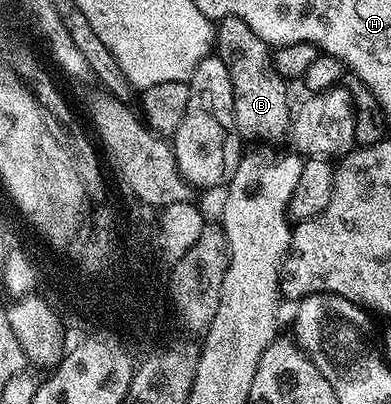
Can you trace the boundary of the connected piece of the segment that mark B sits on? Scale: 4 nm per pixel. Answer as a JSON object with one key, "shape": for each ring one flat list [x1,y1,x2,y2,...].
{"shape":[[224,17,222,21,218,22,215,31,215,43,214,48,217,50,217,56,227,63,229,67,229,79,233,83,233,111,235,112,235,122,237,123,237,131,239,132,240,138,247,139,247,137,255,137,260,133,263,137,284,137,288,136,291,128,291,118,293,116,293,105,287,102,287,87,288,82,280,77,278,71,275,69,275,63,273,60,273,49,272,46,265,43,265,39,261,39,261,35,257,35,257,31,253,31,253,27,249,27,249,23,245,23,240,17]]}

